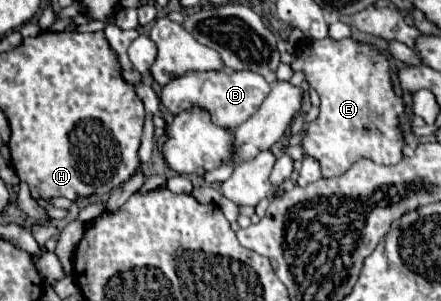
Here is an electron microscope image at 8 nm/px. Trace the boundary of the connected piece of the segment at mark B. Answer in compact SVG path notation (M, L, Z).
M187 71L175 79L171 79L167 85L161 87L159 99L161 105L171 115L179 115L181 111L189 111L195 105L209 111L211 121L223 129L235 129L243 121L247 121L265 101L269 93L269 83L253 71Z

